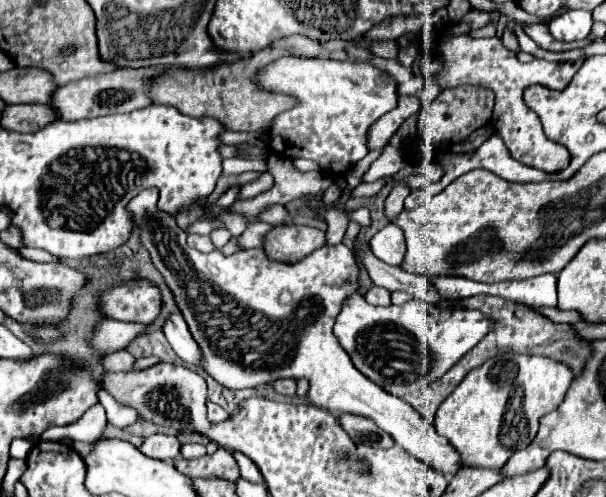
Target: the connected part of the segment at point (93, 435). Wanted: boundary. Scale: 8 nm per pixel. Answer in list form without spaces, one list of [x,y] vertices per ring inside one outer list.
[[[96,403],[92,409],[88,409],[82,419],[76,423],[64,425],[64,427],[50,427],[40,435],[42,441],[62,441],[62,439],[76,439],[76,441],[100,441],[104,437],[106,429],[106,415],[102,403]]]

